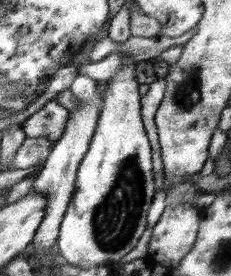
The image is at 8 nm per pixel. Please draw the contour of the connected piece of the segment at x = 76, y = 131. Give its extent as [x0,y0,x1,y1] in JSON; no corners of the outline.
[31,74,103,256]

